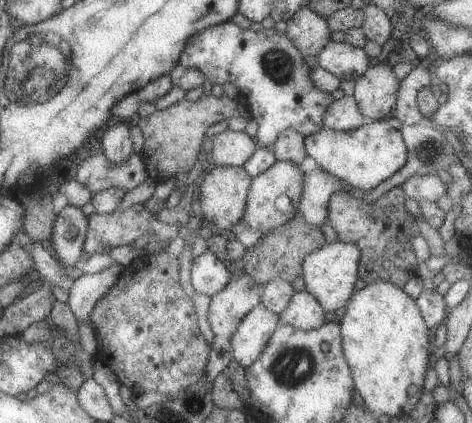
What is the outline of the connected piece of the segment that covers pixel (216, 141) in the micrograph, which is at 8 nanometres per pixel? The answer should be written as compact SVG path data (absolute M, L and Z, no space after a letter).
M224 127L214 129L210 162L215 166L239 166L256 150L254 138Z

